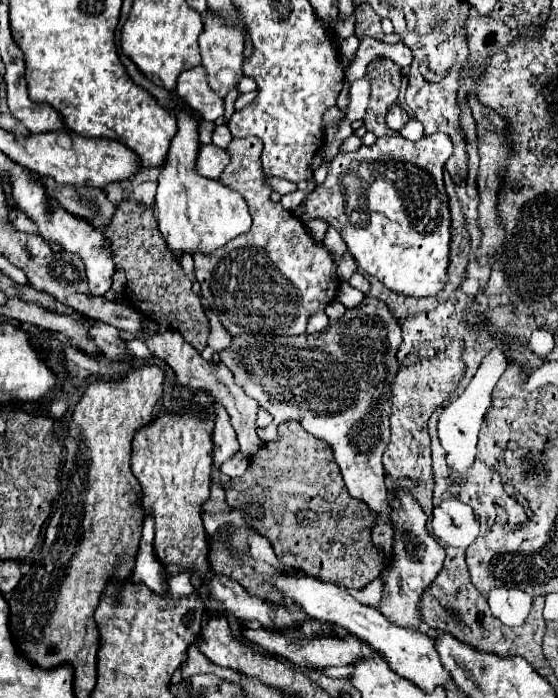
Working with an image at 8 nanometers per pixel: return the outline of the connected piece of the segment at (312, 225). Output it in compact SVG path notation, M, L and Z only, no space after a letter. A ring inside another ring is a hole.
M315 217L315 219L307 219L307 221L305 221L305 227L307 227L309 235L311 235L315 241L323 241L323 237L325 237L325 233L327 233L327 229L329 229L329 223L327 223L325 219Z

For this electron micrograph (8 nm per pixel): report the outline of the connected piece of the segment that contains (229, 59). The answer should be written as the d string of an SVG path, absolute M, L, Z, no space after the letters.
M213 11L205 17L203 33L199 35L199 49L201 49L201 65L207 69L207 79L213 91L217 91L221 97L225 97L231 89L239 85L243 79L241 63L243 63L243 39L245 31L241 27L235 27L227 23L223 17L215 15Z

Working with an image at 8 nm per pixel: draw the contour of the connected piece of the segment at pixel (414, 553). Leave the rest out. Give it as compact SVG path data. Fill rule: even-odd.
M403 489L389 491L389 503L391 503L391 523L395 527L395 547L391 547L391 563L385 563L383 573L379 575L383 583L383 599L379 603L379 611L389 621L401 627L421 629L417 601L443 567L445 549L429 535L427 515L419 507L419 503L415 503L415 499L407 495L407 491Z

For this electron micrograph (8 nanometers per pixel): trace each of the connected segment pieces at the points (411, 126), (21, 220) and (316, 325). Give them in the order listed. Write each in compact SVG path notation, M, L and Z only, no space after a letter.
M411 117L411 119L405 123L403 131L399 131L399 135L405 137L405 139L409 139L409 141L419 141L419 139L423 139L423 125L421 125L417 119Z
M9 211L9 223L17 229L17 231L23 231L23 233L37 233L35 231L35 223L31 223L31 219L27 219L27 215L23 215L23 211Z
M315 313L315 315L313 315L313 319L309 319L309 323L307 323L307 333L319 333L319 331L327 329L327 325L329 325L327 315Z

